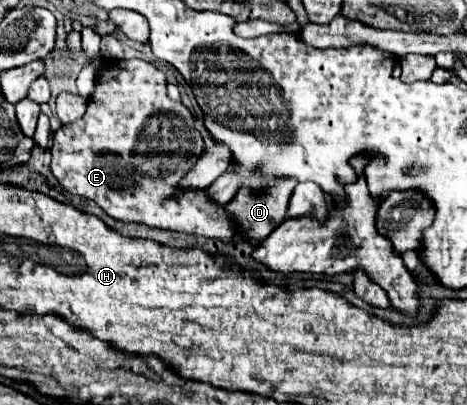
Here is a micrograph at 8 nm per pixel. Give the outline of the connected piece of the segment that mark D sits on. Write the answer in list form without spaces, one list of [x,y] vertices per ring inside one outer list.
[[[278,178],[274,186],[264,192],[252,192],[246,188],[236,192],[228,206],[230,214],[238,218],[238,226],[242,226],[246,238],[264,240],[278,224],[282,224],[296,184],[296,178]]]

